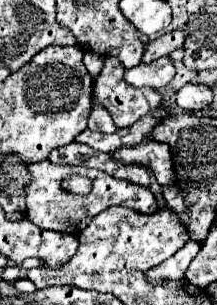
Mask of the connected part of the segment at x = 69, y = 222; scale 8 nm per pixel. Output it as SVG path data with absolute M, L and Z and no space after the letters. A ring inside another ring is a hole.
M47 159L41 163L29 165L31 179L25 185L27 191L27 215L29 219L41 227L41 229L51 229L51 231L61 231L61 233L73 233L79 235L95 215L99 215L103 209L111 205L123 205L129 207L137 213L157 213L159 205L153 197L153 193L145 187L139 187L129 181L113 179L111 175L105 175L103 171L89 169L89 167L73 167L73 165L55 165L49 163ZM71 173L81 173L93 181L93 191L89 195L67 195L61 189L61 181L71 175Z

